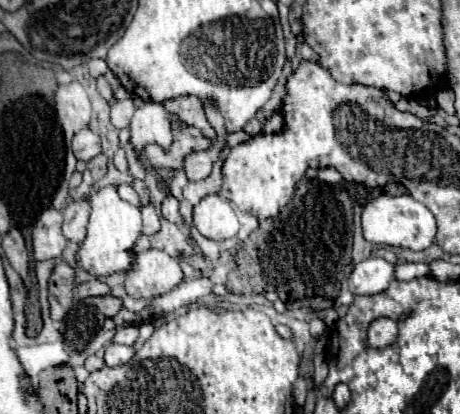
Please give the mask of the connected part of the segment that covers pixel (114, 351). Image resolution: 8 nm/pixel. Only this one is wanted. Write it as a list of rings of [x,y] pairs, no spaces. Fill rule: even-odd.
[[[112,343],[106,347],[106,355],[104,355],[104,361],[108,367],[116,367],[116,365],[124,365],[126,361],[130,361],[134,357],[134,347],[130,345],[118,345],[118,343]]]

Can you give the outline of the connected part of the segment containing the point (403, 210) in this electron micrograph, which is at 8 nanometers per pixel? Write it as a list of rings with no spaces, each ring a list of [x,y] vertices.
[[[380,195],[374,201],[368,201],[362,209],[362,229],[364,239],[374,245],[388,245],[388,247],[406,247],[412,251],[428,249],[436,241],[436,219],[430,209],[418,203],[412,195]]]

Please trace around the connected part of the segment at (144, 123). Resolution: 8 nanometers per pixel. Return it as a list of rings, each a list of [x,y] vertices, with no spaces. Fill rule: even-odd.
[[[149,101],[134,114],[134,119],[130,123],[130,143],[142,163],[148,165],[148,159],[144,155],[146,143],[162,143],[164,149],[172,145],[172,129],[166,121],[166,111],[163,106],[157,102]]]

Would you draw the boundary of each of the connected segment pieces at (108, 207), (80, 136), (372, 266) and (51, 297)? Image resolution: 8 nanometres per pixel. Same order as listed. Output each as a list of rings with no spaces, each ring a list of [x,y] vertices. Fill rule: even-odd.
[[[108,185],[108,187],[102,187],[102,189],[96,189],[92,191],[88,197],[90,201],[90,221],[88,221],[88,233],[86,233],[86,239],[84,243],[80,245],[78,253],[76,253],[76,263],[82,271],[88,271],[92,275],[98,275],[98,277],[110,277],[114,273],[128,273],[132,267],[134,267],[134,245],[138,241],[138,237],[142,235],[142,219],[140,219],[140,209],[138,207],[132,207],[130,203],[126,203],[124,199],[120,199],[118,191],[114,185]]]
[[[84,127],[74,135],[72,149],[74,149],[76,159],[90,161],[92,157],[96,157],[100,153],[100,137],[94,131],[90,131],[88,127]]]
[[[368,257],[354,265],[348,285],[354,295],[376,295],[386,291],[392,279],[394,279],[392,263],[380,257]]]
[[[58,263],[54,273],[50,275],[48,285],[48,303],[50,303],[50,317],[60,321],[74,301],[74,269],[66,263]]]

